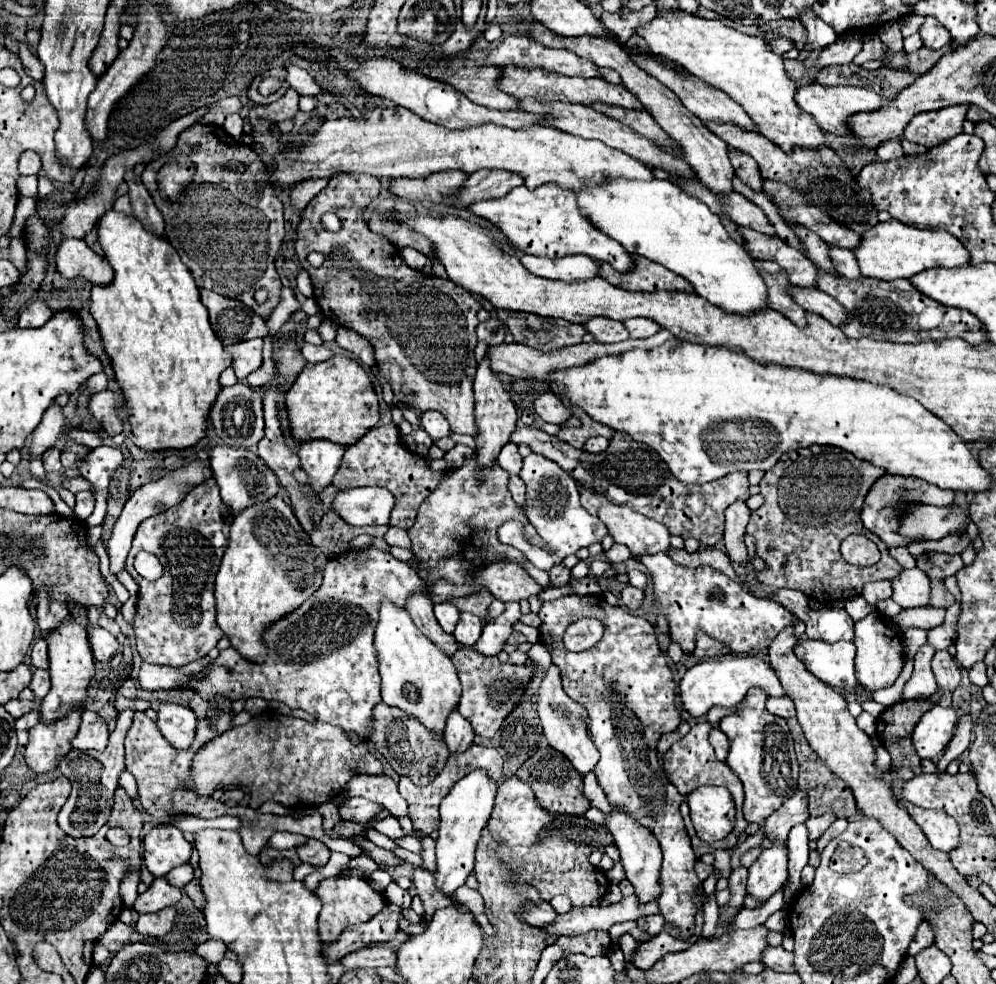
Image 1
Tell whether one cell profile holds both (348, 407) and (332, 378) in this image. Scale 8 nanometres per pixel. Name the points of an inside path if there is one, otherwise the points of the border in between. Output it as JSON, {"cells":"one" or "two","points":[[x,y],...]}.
{"cells":"one","points":[[340,392]]}

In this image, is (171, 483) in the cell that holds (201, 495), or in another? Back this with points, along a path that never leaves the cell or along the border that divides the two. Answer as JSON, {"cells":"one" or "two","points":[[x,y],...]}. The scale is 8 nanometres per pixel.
{"cells":"two","points":[[129,551],[131,550],[135,533],[143,521],[159,513],[171,510],[194,487],[214,477]]}

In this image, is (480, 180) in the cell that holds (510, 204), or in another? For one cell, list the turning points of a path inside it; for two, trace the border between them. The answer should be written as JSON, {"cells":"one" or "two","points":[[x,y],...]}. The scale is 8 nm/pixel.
{"cells":"two","points":[[468,208],[473,203],[479,201],[505,197],[515,187],[520,187],[524,184]]}

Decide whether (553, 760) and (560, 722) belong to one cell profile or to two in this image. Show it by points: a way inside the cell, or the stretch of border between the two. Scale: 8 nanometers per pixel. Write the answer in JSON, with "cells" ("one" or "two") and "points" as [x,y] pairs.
{"cells":"two","points":[[549,746],[560,751],[571,761],[573,767],[584,776]]}

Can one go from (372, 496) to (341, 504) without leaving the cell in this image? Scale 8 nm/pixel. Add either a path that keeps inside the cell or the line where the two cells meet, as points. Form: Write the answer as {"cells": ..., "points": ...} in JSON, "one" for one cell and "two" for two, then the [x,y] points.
{"cells":"one","points":[[357,499]]}

